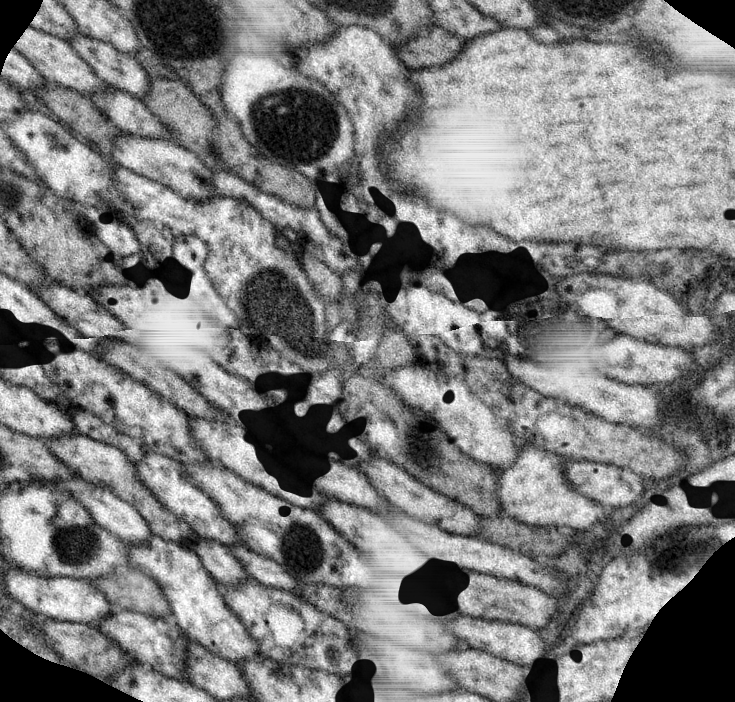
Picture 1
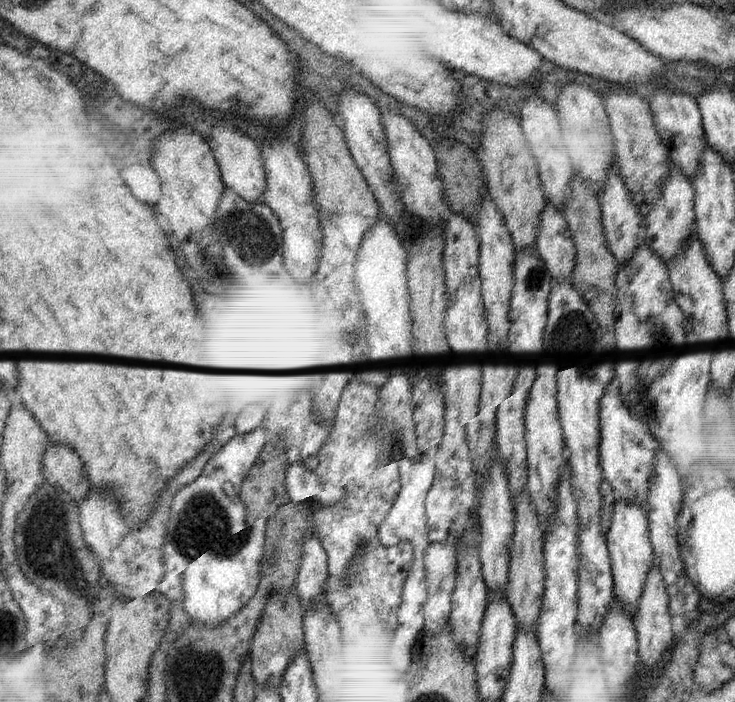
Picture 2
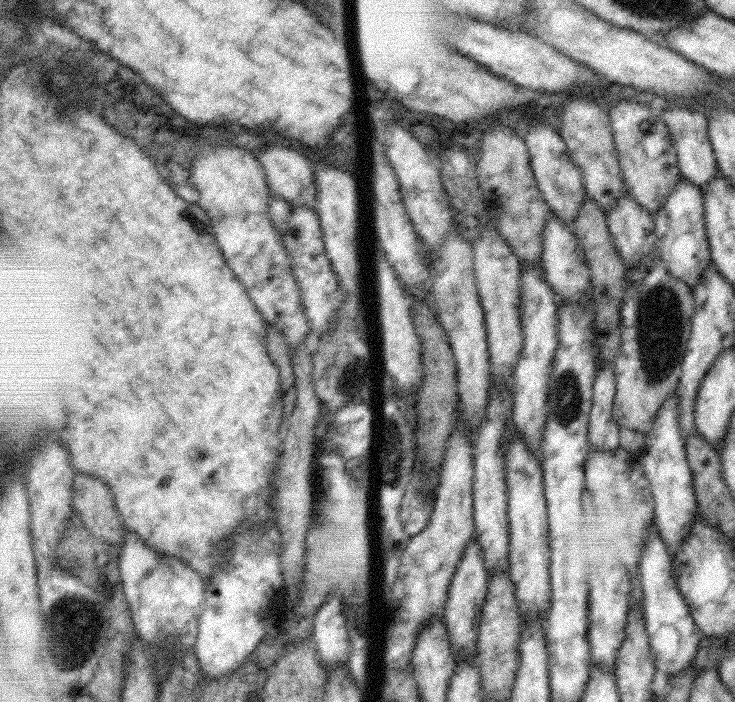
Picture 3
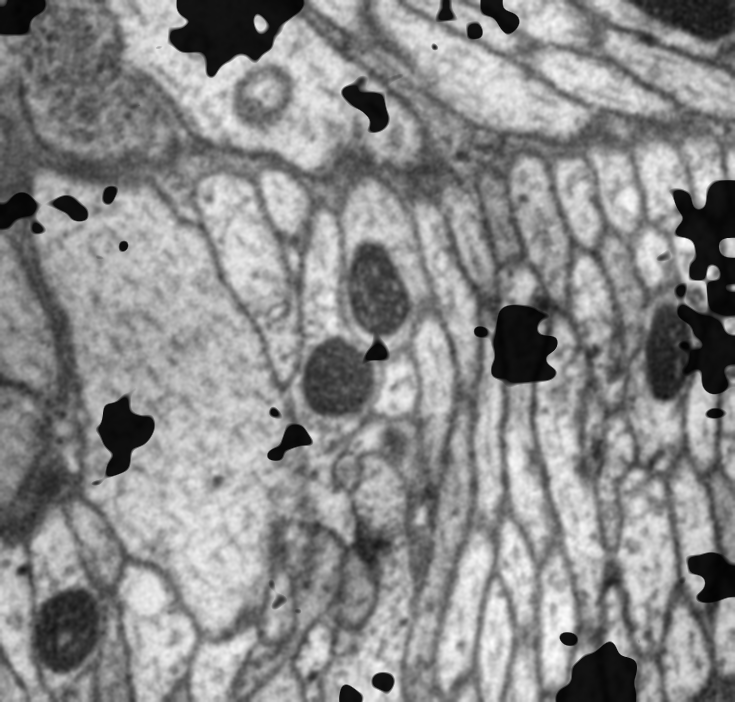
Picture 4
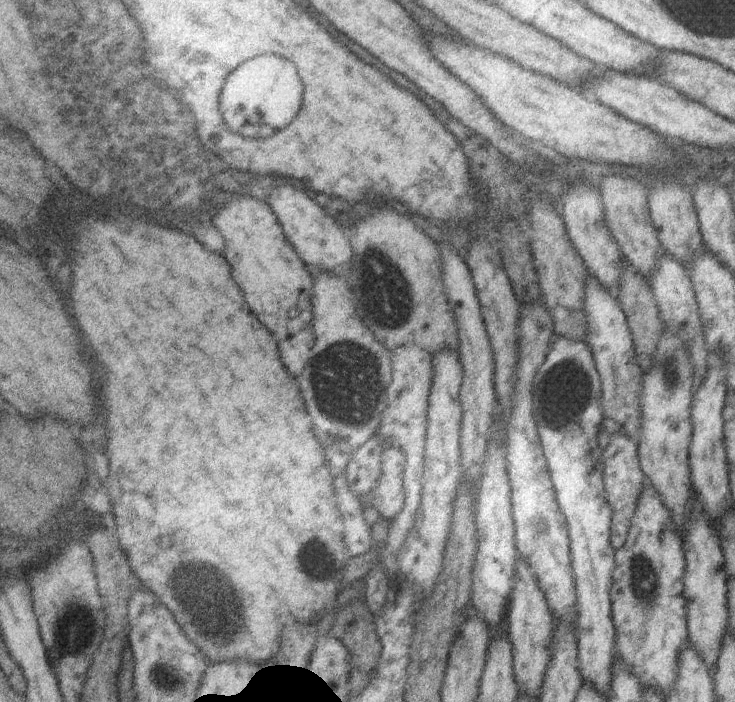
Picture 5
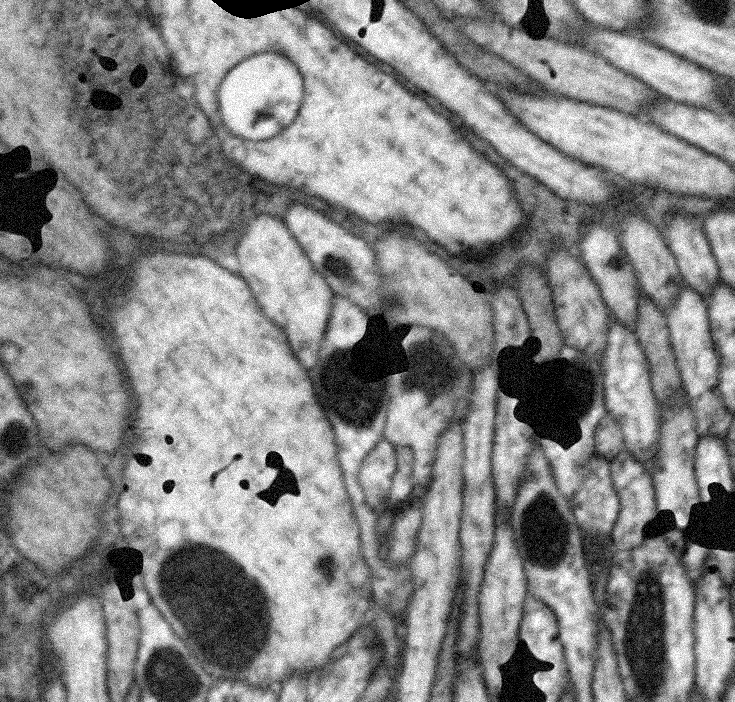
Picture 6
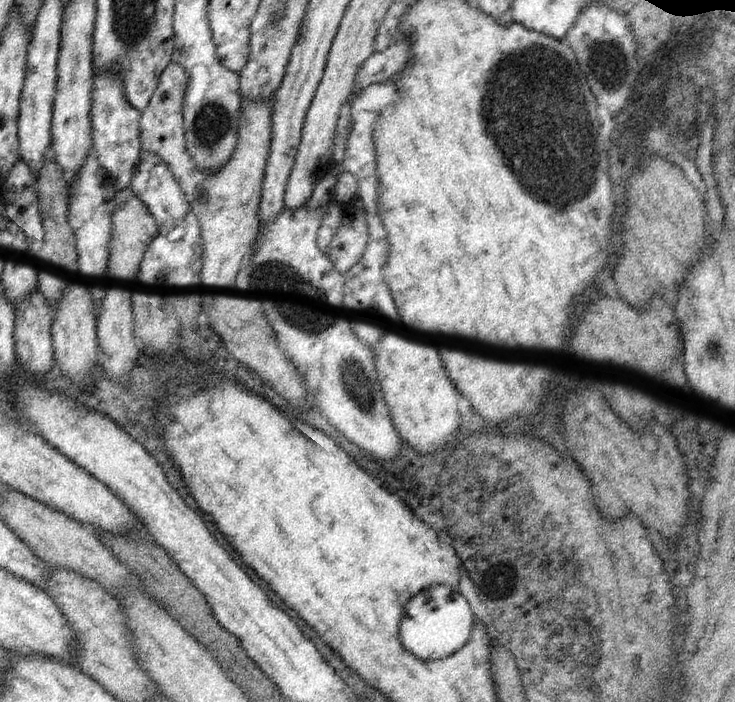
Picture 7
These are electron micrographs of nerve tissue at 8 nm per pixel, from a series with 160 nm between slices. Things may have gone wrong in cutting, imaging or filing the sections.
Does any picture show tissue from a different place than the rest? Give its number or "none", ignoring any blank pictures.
none

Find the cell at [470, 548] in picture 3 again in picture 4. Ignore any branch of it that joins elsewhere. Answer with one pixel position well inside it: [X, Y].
[498, 639]

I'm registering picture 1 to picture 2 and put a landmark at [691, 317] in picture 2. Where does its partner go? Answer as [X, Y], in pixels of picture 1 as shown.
[252, 664]

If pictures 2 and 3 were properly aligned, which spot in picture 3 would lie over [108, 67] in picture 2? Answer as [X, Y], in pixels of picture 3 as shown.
[131, 57]

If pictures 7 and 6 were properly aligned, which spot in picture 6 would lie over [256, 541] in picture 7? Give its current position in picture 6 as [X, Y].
[452, 142]

